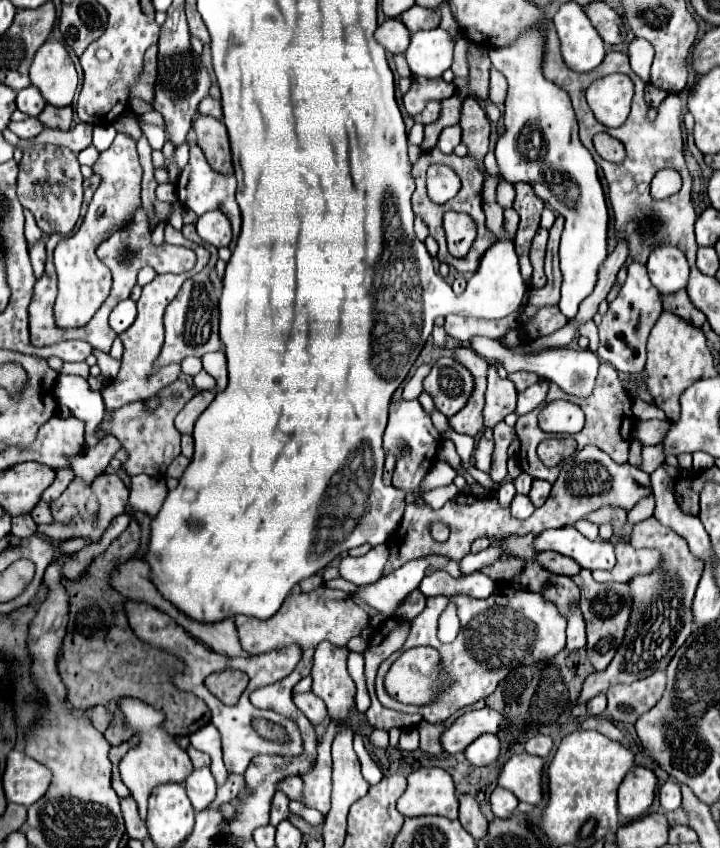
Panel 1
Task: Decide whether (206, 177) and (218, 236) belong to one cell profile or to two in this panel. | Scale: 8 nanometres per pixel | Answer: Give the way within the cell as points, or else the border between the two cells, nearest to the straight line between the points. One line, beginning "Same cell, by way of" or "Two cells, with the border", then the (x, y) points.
Two cells, with the border (199, 216), (206, 214), (208, 211), (220, 210), (230, 220), (232, 231)

